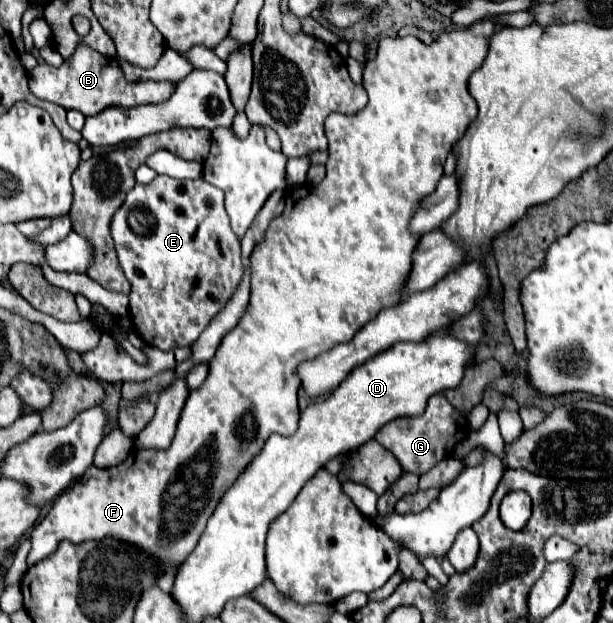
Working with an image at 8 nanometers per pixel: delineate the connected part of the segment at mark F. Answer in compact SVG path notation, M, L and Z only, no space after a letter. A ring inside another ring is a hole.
M478 20L474 22L470 28L466 30L454 30L454 32L444 32L440 34L432 44L424 44L422 40L418 40L416 36L384 36L378 42L378 54L374 60L370 60L370 68L364 68L364 88L370 96L370 104L366 104L366 108L362 108L360 112L346 116L346 114L332 114L326 120L326 138L328 138L328 152L330 158L326 162L326 178L322 184L318 184L316 188L307 188L302 186L298 190L290 190L286 192L286 208L284 212L274 218L266 230L266 238L254 248L250 260L252 260L252 286L250 286L250 306L246 308L244 316L240 318L240 324L228 332L228 336L224 336L224 340L220 342L218 352L214 354L212 362L210 362L210 372L204 380L204 384L196 390L190 392L180 420L178 420L178 428L176 434L170 442L170 446L166 450L150 450L150 448L134 448L130 450L130 454L126 456L124 462L112 466L112 468L90 468L84 474L84 482L72 484L68 490L64 490L62 496L56 498L54 508L50 506L50 510L46 512L44 520L40 520L40 524L34 526L30 542L32 542L32 550L28 554L28 566L36 564L42 560L42 556L48 556L56 550L60 540L68 540L74 544L80 542L88 542L88 540L102 540L104 536L116 538L124 544L136 546L138 550L142 550L144 554L152 556L154 560L160 560L158 564L158 586L164 592L170 592L172 584L174 584L174 576L178 572L178 566L186 560L186 556L194 550L198 538L200 538L200 524L208 518L208 512L214 512L216 504L220 502L220 498L224 496L224 492L238 480L238 476L246 470L246 466L260 454L260 450L264 448L264 442L268 440L268 436L272 432L294 432L296 424L298 424L298 398L296 392L300 388L300 380L296 380L294 370L296 364L310 360L312 356L326 352L328 348L334 348L336 344L350 340L368 320L372 320L372 316L376 316L376 312L380 312L386 306L398 304L400 296L398 290L402 288L404 280L408 278L410 272L410 254L412 248L416 248L416 240L418 236L408 232L408 220L412 216L412 212L416 210L418 202L428 196L438 180L442 178L442 166L446 156L452 150L452 144L464 134L464 130L468 128L468 124L476 118L478 112L478 104L476 100L470 96L468 92L468 76L470 72L474 72L476 68L480 68L480 64L484 62L486 56L486 48L488 48L488 36L494 32L496 28L488 22L488 20Z

